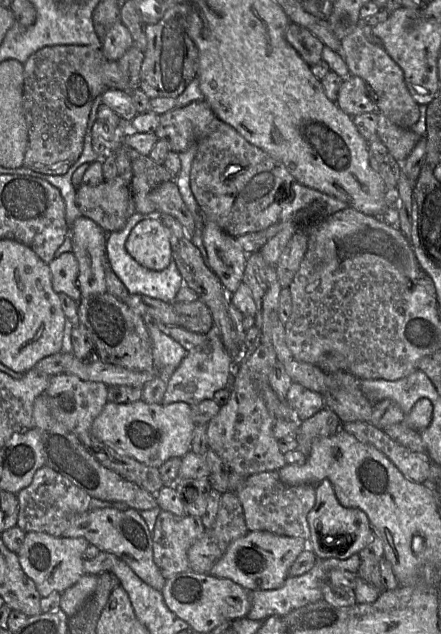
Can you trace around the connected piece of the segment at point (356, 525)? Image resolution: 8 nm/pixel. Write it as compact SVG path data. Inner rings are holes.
M328 479L316 484L315 504L307 515L307 522L310 529L310 538L307 540L307 545L319 559L348 559L354 554L359 554L376 537L366 513L358 508L343 507L339 503L334 487ZM338 536L350 538L352 540L351 546L344 552L326 550L330 540Z

